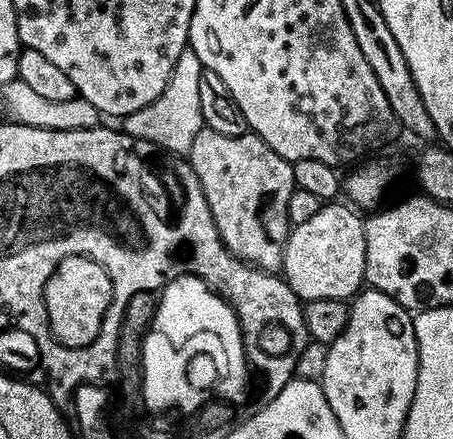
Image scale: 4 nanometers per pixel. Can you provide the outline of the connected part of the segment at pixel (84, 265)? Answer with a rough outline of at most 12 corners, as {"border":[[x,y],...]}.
{"border":[[62,259],[44,287],[67,348],[95,339],[112,300],[109,271]]}

